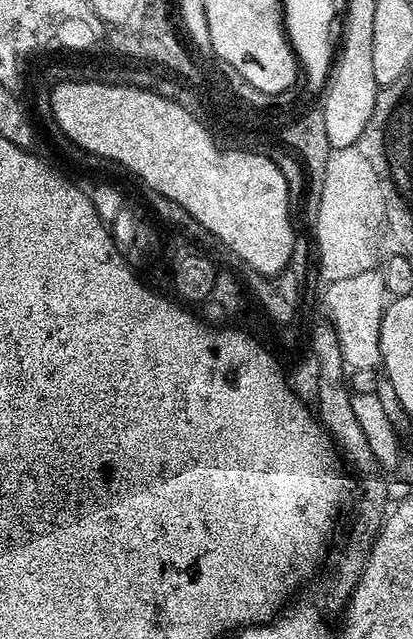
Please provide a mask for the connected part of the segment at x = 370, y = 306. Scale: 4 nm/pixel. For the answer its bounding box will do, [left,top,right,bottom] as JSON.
[325,268,387,371]

